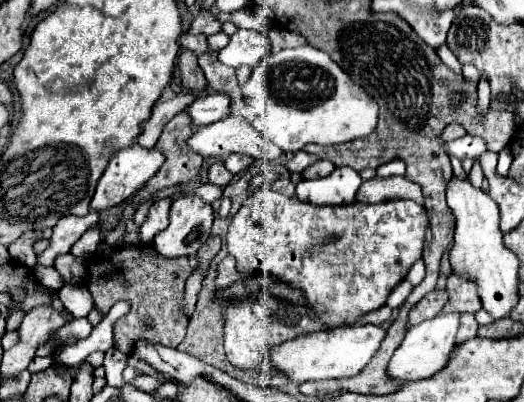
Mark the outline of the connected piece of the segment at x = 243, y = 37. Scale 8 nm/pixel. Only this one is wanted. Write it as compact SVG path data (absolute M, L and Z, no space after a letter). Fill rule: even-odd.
M238 29L230 43L220 49L220 61L230 67L242 67L248 65L254 69L258 61L262 61L270 53L270 41L264 33L258 33L254 29Z

